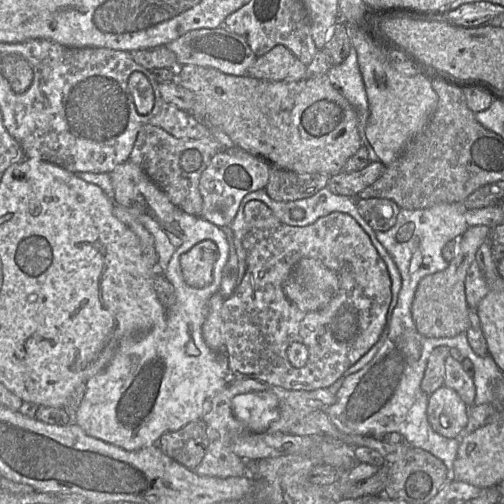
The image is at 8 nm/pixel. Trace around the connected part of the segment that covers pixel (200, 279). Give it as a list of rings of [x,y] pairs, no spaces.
[[[203,240],[183,253],[179,264],[185,282],[195,288],[208,286],[213,279],[213,266],[217,257],[217,245],[211,240]]]

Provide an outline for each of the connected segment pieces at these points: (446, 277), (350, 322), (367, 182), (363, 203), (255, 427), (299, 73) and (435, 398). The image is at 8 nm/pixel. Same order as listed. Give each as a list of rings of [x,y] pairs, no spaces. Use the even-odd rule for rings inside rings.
[[[470,226],[459,238],[459,248],[448,267],[429,274],[419,282],[411,306],[411,313],[418,332],[430,338],[454,337],[469,327],[469,306],[465,295],[465,278],[475,254],[482,243],[488,241],[491,228]]]
[[[251,200],[244,208],[245,220],[249,230],[243,240],[243,247],[246,251],[246,270],[240,285],[235,292],[224,300],[221,310],[222,315],[222,335],[225,339],[225,356],[228,360],[230,377],[241,379],[256,379],[264,383],[282,387],[286,390],[312,391],[321,388],[328,388],[341,378],[343,373],[356,363],[379,339],[385,322],[386,315],[391,303],[391,278],[383,259],[373,246],[369,236],[360,227],[356,220],[348,214],[332,212],[316,220],[305,227],[290,226],[282,223],[272,212],[272,210],[262,201]],[[302,258],[314,258],[322,262],[327,268],[333,270],[339,278],[339,290],[333,299],[324,308],[317,311],[301,311],[295,303],[290,301],[283,291],[283,284],[292,272],[295,265]]]
[[[371,161],[362,170],[341,171],[330,176],[327,188],[337,195],[355,197],[359,192],[373,184],[383,174],[385,167],[380,161]]]
[[[385,198],[356,199],[357,210],[374,231],[384,232],[396,223],[400,207]]]
[[[253,392],[235,396],[232,400],[232,411],[248,431],[255,433],[267,432],[279,417],[279,411],[266,409],[263,401],[253,398]]]
[[[278,45],[257,57],[247,75],[268,81],[299,81],[306,78],[307,67],[286,47]]]
[[[442,385],[428,399],[427,419],[432,429],[447,438],[460,438],[468,422],[467,405],[452,388]]]

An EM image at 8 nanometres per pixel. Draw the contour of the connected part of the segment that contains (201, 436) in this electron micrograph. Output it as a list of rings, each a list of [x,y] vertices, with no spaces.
[[[202,418],[177,431],[164,433],[158,441],[165,455],[192,471],[201,463],[208,445],[207,426]]]

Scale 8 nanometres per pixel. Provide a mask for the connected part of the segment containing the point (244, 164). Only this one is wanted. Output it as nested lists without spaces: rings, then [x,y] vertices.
[[[237,146],[218,152],[202,172],[199,191],[203,199],[201,217],[219,227],[230,226],[242,199],[249,193],[264,189],[269,181],[270,164]]]

